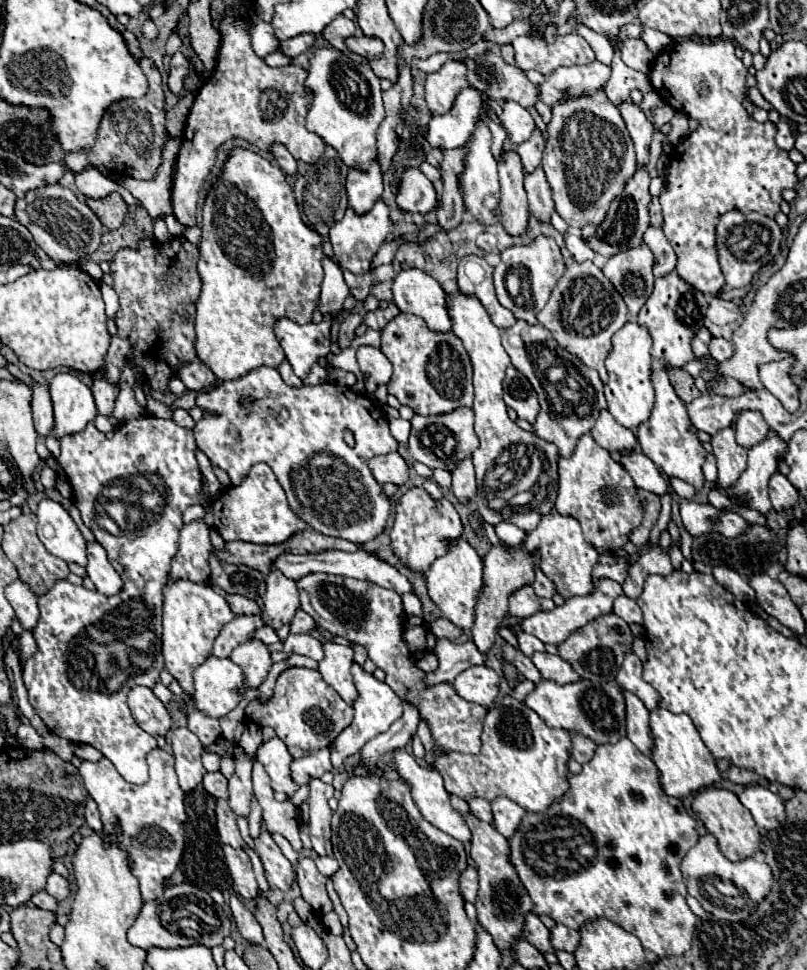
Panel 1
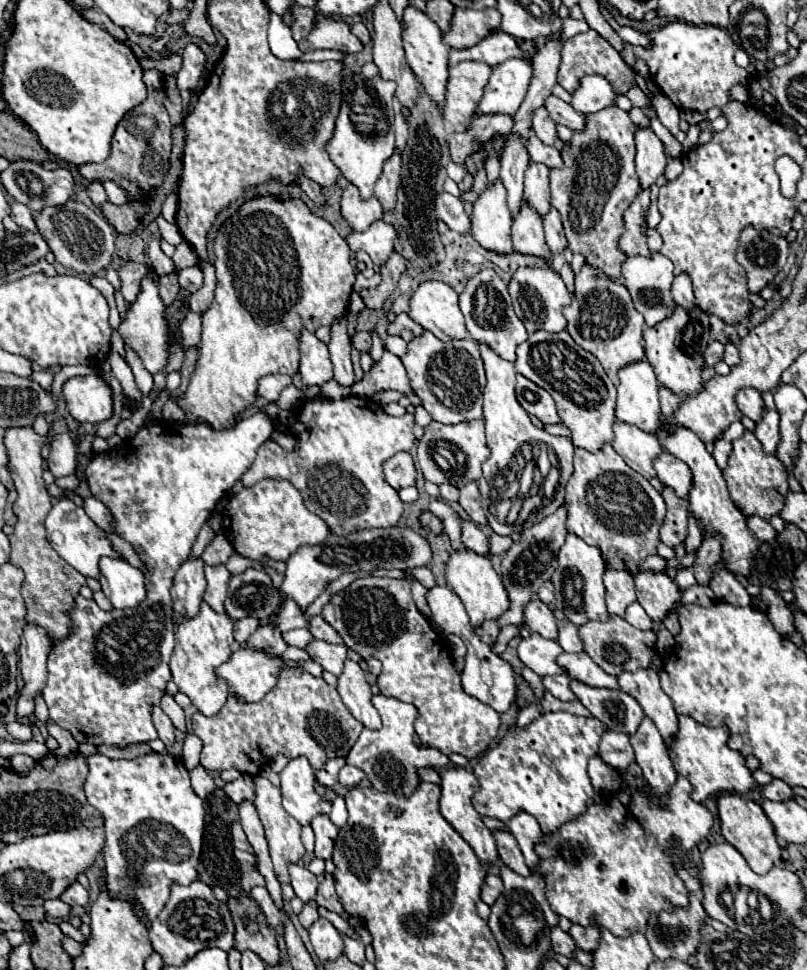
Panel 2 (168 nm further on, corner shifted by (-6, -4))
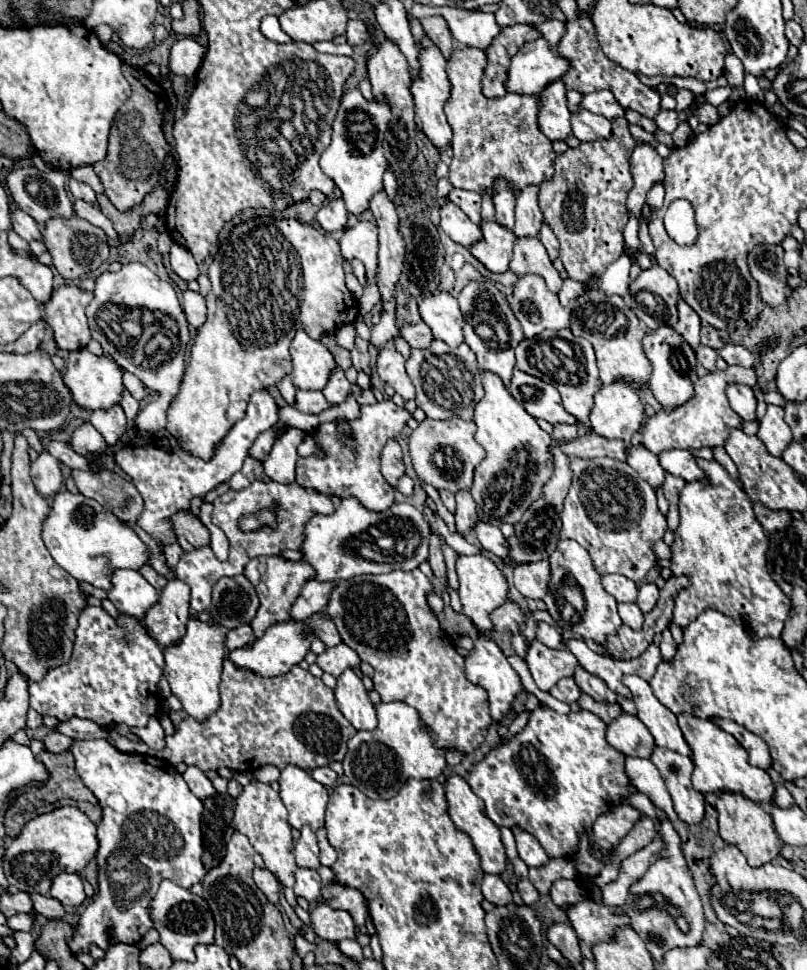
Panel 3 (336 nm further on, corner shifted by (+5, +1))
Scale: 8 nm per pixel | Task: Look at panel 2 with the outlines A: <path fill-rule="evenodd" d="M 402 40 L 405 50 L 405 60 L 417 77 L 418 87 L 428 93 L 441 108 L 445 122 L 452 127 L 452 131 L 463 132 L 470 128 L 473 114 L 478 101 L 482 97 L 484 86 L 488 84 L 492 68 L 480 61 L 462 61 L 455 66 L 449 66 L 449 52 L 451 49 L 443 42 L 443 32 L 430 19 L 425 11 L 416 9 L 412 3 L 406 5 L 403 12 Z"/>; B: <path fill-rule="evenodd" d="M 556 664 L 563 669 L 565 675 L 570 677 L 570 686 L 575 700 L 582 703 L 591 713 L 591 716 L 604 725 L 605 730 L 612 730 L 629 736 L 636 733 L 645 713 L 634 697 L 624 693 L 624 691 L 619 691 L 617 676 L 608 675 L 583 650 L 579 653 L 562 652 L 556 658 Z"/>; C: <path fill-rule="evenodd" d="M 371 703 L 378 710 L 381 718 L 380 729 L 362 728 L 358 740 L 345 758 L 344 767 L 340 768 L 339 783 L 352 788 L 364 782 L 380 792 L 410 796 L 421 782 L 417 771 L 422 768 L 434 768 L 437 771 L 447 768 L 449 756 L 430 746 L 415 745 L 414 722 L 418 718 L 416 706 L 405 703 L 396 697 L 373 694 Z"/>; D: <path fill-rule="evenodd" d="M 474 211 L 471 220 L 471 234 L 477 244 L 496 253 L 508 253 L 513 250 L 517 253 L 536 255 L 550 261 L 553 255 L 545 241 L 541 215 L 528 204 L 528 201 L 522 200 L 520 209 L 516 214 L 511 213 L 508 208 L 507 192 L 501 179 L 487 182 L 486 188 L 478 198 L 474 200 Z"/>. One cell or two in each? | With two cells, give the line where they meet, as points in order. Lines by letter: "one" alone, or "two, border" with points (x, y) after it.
A: two, border (449, 66), (445, 87), (442, 108)
B: two, border (571, 680), (575, 678), (588, 685), (616, 688), (618, 690)
C: two, border (345, 764), (360, 768), (364, 772), (366, 781)
D: two, border (513, 214), (510, 225), (510, 238), (513, 249)

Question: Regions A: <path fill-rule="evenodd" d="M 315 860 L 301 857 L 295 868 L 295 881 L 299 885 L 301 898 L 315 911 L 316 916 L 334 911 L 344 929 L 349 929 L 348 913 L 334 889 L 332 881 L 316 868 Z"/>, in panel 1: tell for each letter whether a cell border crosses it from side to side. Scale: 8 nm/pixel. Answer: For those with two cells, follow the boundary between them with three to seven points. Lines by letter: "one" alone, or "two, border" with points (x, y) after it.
A: two, border (329, 879), (326, 882), (325, 891), (331, 900), (333, 910)

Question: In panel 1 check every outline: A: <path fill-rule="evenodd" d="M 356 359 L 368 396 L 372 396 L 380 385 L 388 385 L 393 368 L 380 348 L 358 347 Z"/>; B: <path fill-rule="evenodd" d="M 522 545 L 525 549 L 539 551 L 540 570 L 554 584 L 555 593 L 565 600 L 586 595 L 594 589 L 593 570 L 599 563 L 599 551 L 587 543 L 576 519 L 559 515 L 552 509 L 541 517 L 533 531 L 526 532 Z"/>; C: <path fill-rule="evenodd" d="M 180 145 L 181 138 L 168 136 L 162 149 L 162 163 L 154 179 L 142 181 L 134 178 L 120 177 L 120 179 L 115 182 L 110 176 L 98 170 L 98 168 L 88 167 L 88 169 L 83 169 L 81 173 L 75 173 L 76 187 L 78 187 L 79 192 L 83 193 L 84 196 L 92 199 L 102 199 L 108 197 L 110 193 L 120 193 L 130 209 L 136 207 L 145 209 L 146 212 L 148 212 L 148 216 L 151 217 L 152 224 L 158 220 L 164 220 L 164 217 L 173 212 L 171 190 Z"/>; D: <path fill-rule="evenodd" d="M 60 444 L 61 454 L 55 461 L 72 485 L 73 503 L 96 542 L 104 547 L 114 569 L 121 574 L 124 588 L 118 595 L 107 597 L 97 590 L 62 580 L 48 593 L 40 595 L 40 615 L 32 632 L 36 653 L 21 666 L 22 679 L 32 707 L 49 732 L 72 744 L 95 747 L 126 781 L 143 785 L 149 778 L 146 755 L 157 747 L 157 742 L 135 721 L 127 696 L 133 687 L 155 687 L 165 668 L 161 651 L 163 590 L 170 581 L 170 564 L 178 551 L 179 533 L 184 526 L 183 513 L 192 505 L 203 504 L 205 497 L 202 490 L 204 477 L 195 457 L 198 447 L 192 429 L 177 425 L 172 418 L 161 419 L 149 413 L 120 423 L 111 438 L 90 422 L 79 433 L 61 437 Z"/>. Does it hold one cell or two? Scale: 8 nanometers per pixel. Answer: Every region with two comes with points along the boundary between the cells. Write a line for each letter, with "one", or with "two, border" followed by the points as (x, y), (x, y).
A: one
B: one
C: two, border (116, 184), (127, 189), (142, 204), (143, 208)
D: one

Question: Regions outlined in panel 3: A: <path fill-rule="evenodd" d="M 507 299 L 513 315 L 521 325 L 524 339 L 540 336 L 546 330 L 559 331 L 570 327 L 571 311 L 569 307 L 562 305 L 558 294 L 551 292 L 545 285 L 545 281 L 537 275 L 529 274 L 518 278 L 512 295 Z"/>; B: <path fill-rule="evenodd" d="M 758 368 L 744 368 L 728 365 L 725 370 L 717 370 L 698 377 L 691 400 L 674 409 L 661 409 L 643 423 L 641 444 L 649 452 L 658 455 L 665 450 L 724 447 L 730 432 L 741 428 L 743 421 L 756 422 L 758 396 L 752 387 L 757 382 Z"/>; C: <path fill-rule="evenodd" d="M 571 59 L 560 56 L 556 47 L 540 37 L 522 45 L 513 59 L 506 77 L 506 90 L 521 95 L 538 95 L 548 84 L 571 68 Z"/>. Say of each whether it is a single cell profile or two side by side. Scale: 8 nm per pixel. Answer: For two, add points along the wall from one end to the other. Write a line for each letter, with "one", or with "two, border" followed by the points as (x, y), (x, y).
A: one
B: two, border (751, 387), (735, 382), (725, 389), (729, 405), (744, 420)
C: one

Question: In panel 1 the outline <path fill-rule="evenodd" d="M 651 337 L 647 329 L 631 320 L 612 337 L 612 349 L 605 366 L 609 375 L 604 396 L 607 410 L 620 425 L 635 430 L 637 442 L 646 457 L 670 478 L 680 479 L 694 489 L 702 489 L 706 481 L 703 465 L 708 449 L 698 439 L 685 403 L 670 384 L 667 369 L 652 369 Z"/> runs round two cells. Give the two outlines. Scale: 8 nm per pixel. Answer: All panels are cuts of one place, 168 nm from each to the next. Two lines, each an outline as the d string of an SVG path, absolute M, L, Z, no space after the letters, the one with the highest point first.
M631 320L612 337L612 349L605 360L609 375L604 388L607 410L616 422L632 430L650 418L655 402L655 390L651 381L653 373L651 348L651 337L647 329Z
M667 369L653 371L651 375L652 386L655 390L655 402L650 418L635 428L635 437L646 457L670 478L680 479L694 489L702 489L706 481L703 465L706 462L708 449L698 439L697 429L694 429L685 403L676 395L670 384Z

